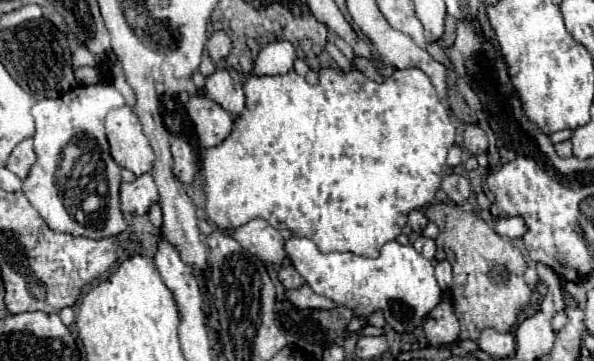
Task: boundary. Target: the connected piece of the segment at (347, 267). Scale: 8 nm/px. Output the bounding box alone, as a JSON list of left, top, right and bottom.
[286,238,442,332]

